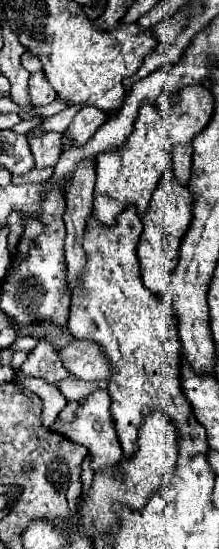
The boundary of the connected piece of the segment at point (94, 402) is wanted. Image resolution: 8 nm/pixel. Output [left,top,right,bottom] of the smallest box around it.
[51,389,123,469]

